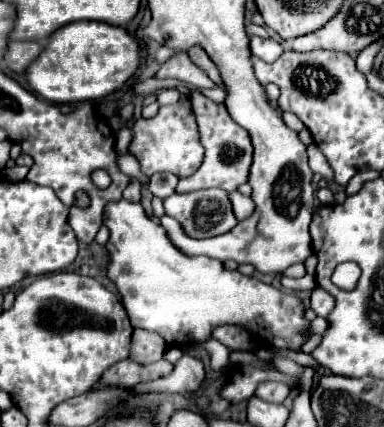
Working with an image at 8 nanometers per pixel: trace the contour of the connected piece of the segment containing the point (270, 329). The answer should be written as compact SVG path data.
M127 200L111 202L105 206L105 218L107 228L111 232L107 242L107 278L115 284L115 288L121 294L123 308L127 310L131 324L135 328L145 328L161 334L167 344L175 344L179 334L185 334L193 340L193 344L203 344L211 340L213 328L219 328L219 324L233 324L249 330L253 340L265 342L275 348L289 348L299 352L301 346L311 338L309 332L309 320L305 318L305 306L303 302L287 292L281 292L269 284L263 284L261 280L253 276L243 276L237 270L223 268L221 260L209 258L209 256L187 256L175 244L169 240L169 234L165 228L151 218L147 218L141 204L133 204Z

